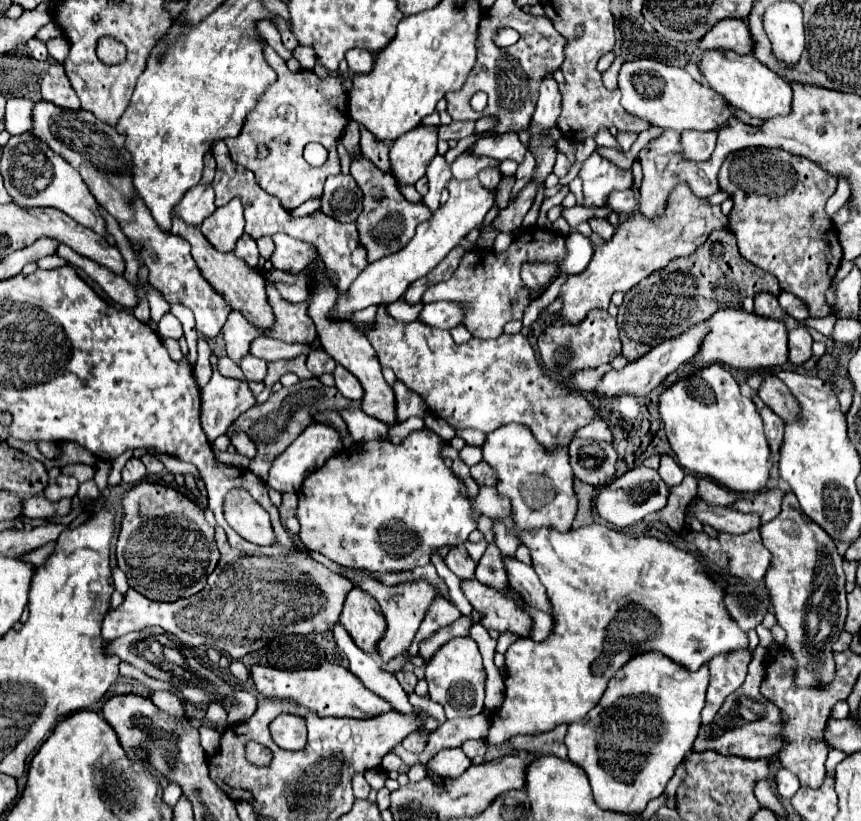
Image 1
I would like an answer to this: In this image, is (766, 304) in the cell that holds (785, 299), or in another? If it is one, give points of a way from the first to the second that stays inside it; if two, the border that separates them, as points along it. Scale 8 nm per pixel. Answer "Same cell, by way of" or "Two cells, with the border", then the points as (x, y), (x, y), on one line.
Two cells, with the border (777, 296), (777, 303), (780, 305), (780, 308), (784, 310), (784, 312), (787, 312), (796, 320), (803, 321)

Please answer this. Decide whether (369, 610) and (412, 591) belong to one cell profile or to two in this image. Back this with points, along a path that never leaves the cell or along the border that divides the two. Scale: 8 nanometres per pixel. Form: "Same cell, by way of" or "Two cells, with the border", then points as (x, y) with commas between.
Two cells, with the border (353, 585), (360, 586), (360, 588), (363, 588), (378, 601), (385, 618), (386, 629), (384, 635), (381, 635), (380, 640), (376, 644), (375, 653)

